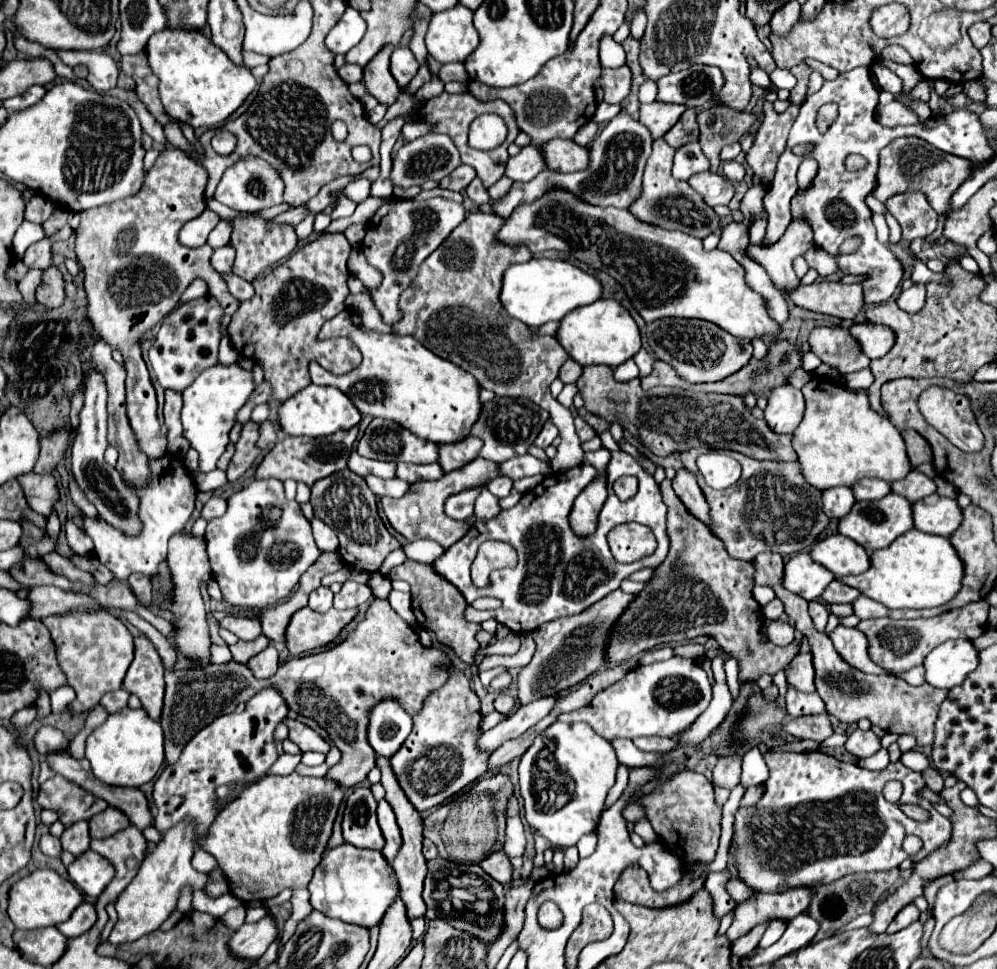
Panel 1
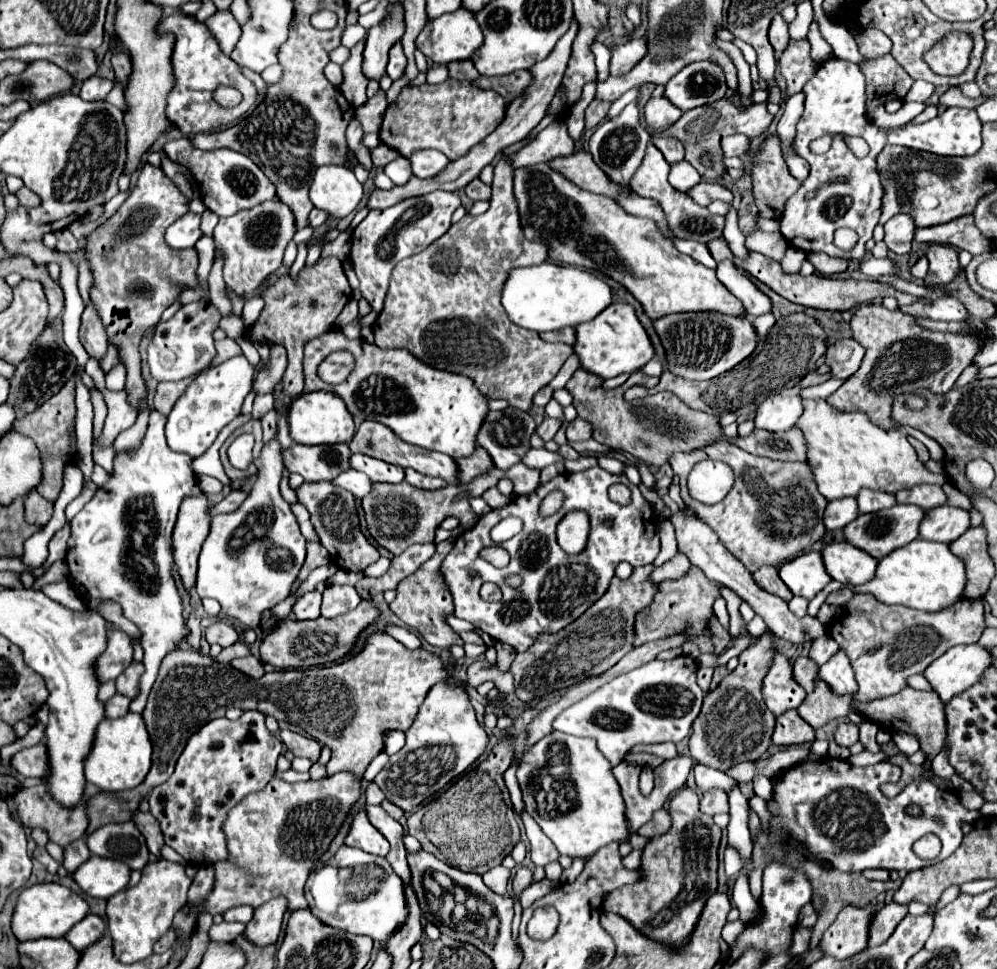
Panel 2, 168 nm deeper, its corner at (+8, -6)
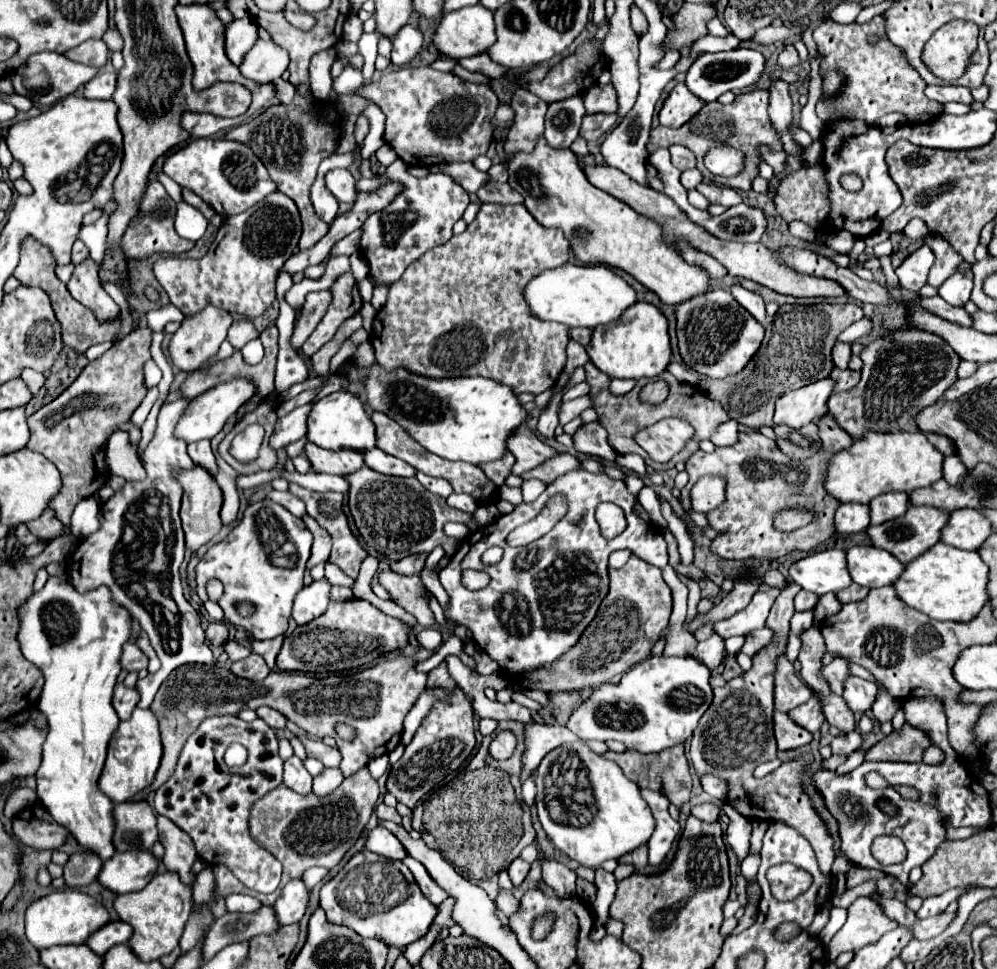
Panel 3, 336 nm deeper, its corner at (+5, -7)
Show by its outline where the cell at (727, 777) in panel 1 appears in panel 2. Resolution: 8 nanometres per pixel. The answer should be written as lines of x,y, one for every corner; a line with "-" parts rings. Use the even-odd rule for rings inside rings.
711,789
709,793
703,793
701,799
701,811
707,815
717,815
717,813
727,813
729,805
727,805
727,795
721,789

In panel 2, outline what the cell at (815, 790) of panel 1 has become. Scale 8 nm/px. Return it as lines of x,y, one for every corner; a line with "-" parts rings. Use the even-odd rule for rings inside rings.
831,757
817,763
803,763
773,779
773,797
769,799
773,821
769,837
781,845
777,831
783,827
793,839
805,843
813,855
847,873
861,873
865,869
923,869
933,861
947,859
961,845
961,825
975,823
981,817
981,811
965,809
957,793
939,789
933,777
931,759
927,759
925,777
911,781
897,797
887,799
879,787
901,779
901,767
897,765
883,761
869,767
853,767
847,761
-
909,805
917,805
921,813
917,817
909,815
-
779,815
787,815
787,819
779,819
-
927,833
935,833
943,845
939,857
933,861
915,859
911,849
913,843

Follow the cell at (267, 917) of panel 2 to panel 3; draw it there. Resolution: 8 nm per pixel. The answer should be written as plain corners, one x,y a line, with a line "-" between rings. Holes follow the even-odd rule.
290,880
280,898
274,902
274,914
276,914
276,920
280,926
286,926
286,924
294,924
298,922
304,912
306,912
306,906
308,906
308,892
304,888
304,882
302,880

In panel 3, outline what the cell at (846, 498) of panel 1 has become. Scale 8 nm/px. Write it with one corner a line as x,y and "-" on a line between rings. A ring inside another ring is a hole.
858,502
840,504
834,524
836,524
836,532
840,532
840,534
862,532
870,524
868,504
858,504

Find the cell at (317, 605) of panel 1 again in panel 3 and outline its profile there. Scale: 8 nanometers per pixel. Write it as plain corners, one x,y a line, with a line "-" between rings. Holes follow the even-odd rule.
326,578
302,588
302,592
298,592
294,600
292,610
292,618
296,620
296,624
302,626
322,616
328,608
328,594
330,594
330,582

